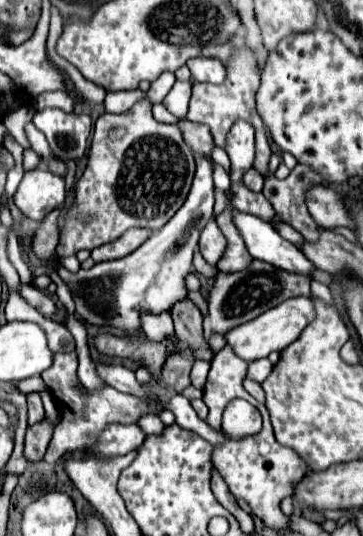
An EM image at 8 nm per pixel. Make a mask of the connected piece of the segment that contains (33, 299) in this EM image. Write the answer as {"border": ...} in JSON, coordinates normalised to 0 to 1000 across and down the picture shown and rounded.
{"border":[[[55,528],[50,532],[50,547],[61,558],[72,558],[99,580],[110,580],[116,588],[138,588],[154,580],[154,569],[149,562],[127,550],[127,547],[110,547],[110,539],[99,539],[94,532],[66,532]]]}

